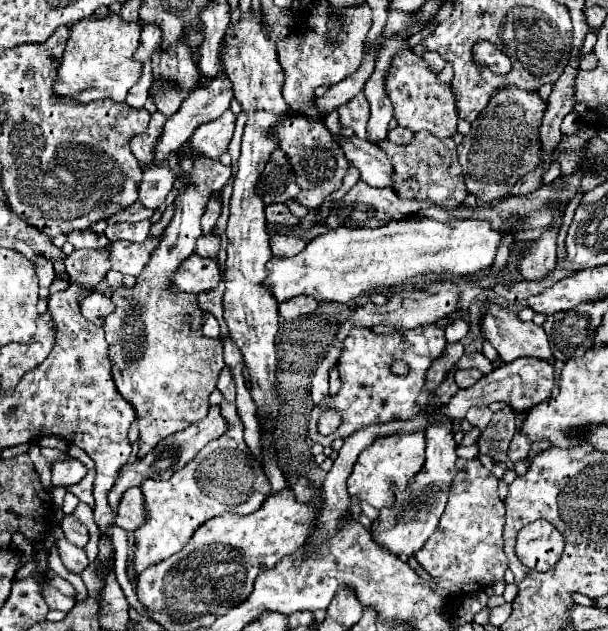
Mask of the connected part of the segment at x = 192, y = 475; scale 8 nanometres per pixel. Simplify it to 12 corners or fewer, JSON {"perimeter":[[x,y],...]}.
{"perimeter":[[222,371],[226,435],[166,481],[146,479],[134,579],[206,519],[270,495]]}

